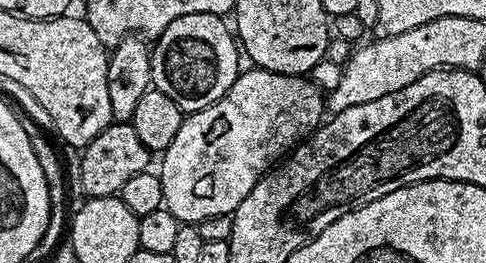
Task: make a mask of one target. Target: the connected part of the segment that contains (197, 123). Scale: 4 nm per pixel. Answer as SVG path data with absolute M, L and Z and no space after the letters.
M259 69L242 72L237 75L234 85L230 85L223 99L206 109L191 112L185 118L182 129L178 129L178 137L174 137L174 141L170 141L163 151L161 159L164 160L158 166L164 206L174 213L181 224L194 225L206 217L231 215L238 205L242 205L246 193L254 189L256 182L268 174L281 156L291 152L321 126L326 115L326 95L310 80L303 75L283 75Z

